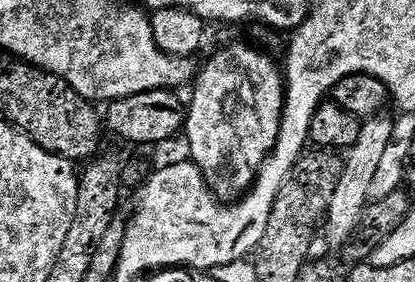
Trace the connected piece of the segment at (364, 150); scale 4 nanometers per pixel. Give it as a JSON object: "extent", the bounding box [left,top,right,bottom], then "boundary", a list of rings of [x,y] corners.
{"extent":[322,113,394,249],"boundary":[[[381,113],[365,120],[361,124],[358,140],[345,152],[342,177],[339,178],[334,197],[322,221],[322,237],[324,235],[327,243],[336,249],[342,249],[349,242],[353,229],[360,223],[361,214],[369,202],[370,184],[383,158],[383,152],[392,138],[394,121],[391,116],[386,116]]]}

